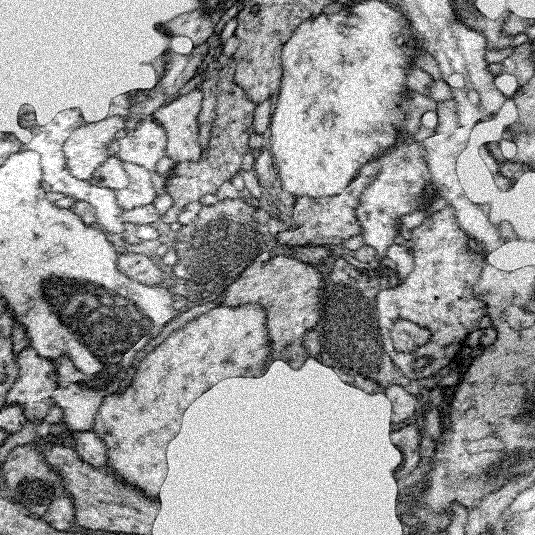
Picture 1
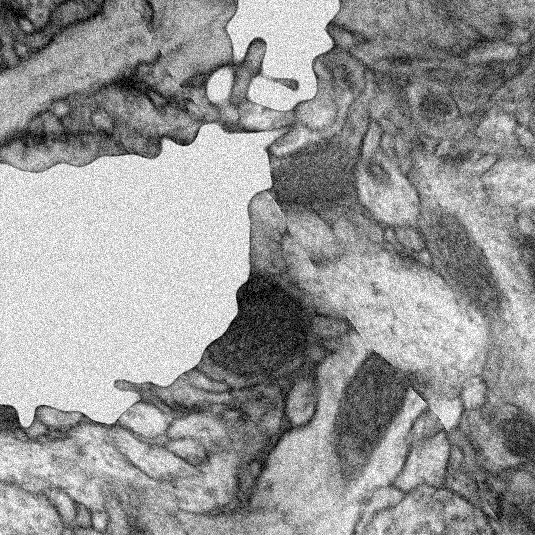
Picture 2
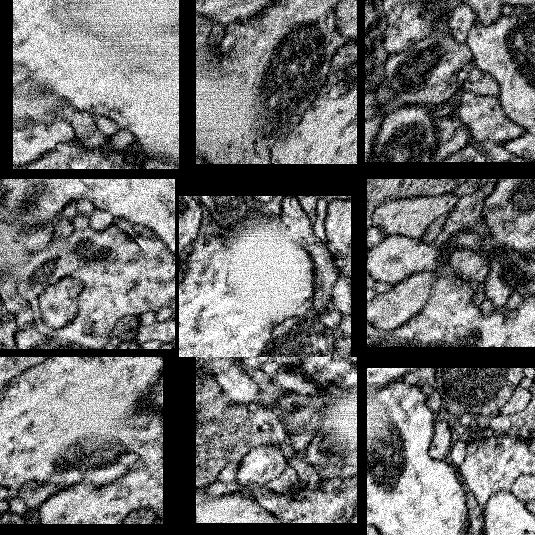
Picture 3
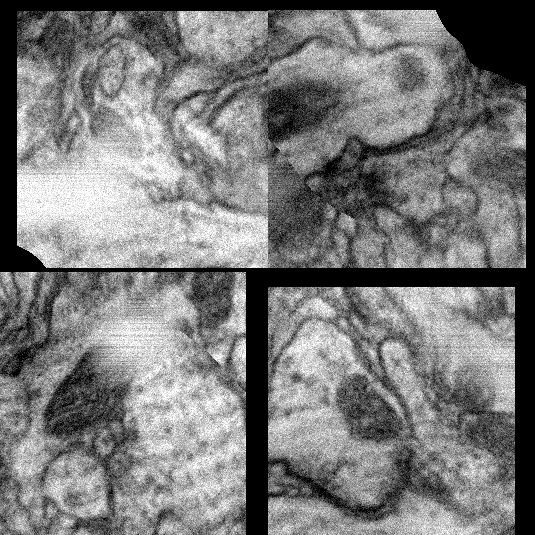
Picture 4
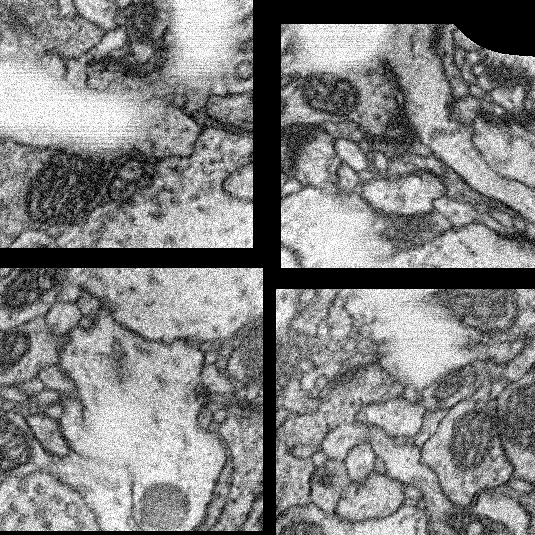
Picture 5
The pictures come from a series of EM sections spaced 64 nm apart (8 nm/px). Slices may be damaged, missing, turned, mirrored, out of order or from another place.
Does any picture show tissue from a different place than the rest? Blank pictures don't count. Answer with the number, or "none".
none

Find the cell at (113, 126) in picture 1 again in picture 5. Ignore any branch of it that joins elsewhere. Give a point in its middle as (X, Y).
(378, 496)

